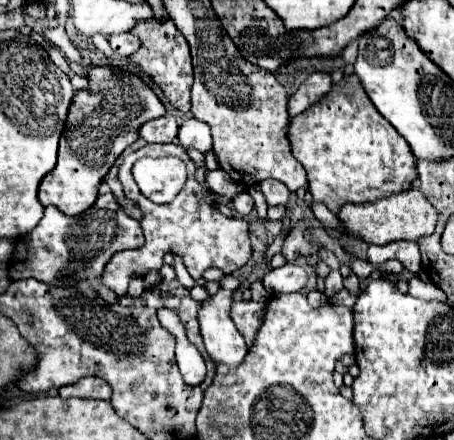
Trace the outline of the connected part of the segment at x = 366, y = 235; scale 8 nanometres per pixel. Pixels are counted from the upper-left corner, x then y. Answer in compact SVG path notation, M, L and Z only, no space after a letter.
M410 188L398 194L392 194L390 198L382 198L378 202L358 204L358 206L346 204L338 212L338 220L346 234L356 236L364 240L366 244L388 244L394 240L418 240L422 236L432 234L438 220L438 212L418 188Z

